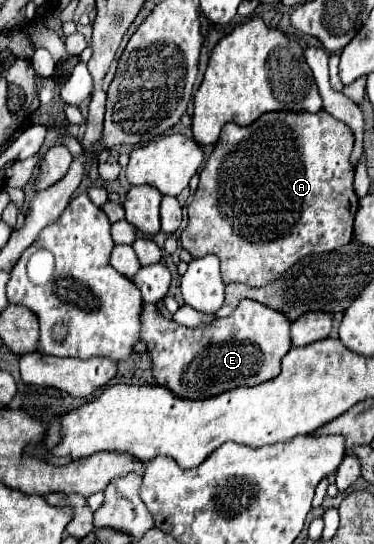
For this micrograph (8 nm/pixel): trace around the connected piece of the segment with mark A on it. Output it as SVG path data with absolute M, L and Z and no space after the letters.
M326 110L316 114L266 112L250 126L226 124L214 152L200 172L200 186L188 206L188 226L180 234L182 248L188 250L192 258L216 254L222 264L224 284L266 286L302 258L346 246L352 238L358 210L358 196L352 188L352 146L352 130Z

